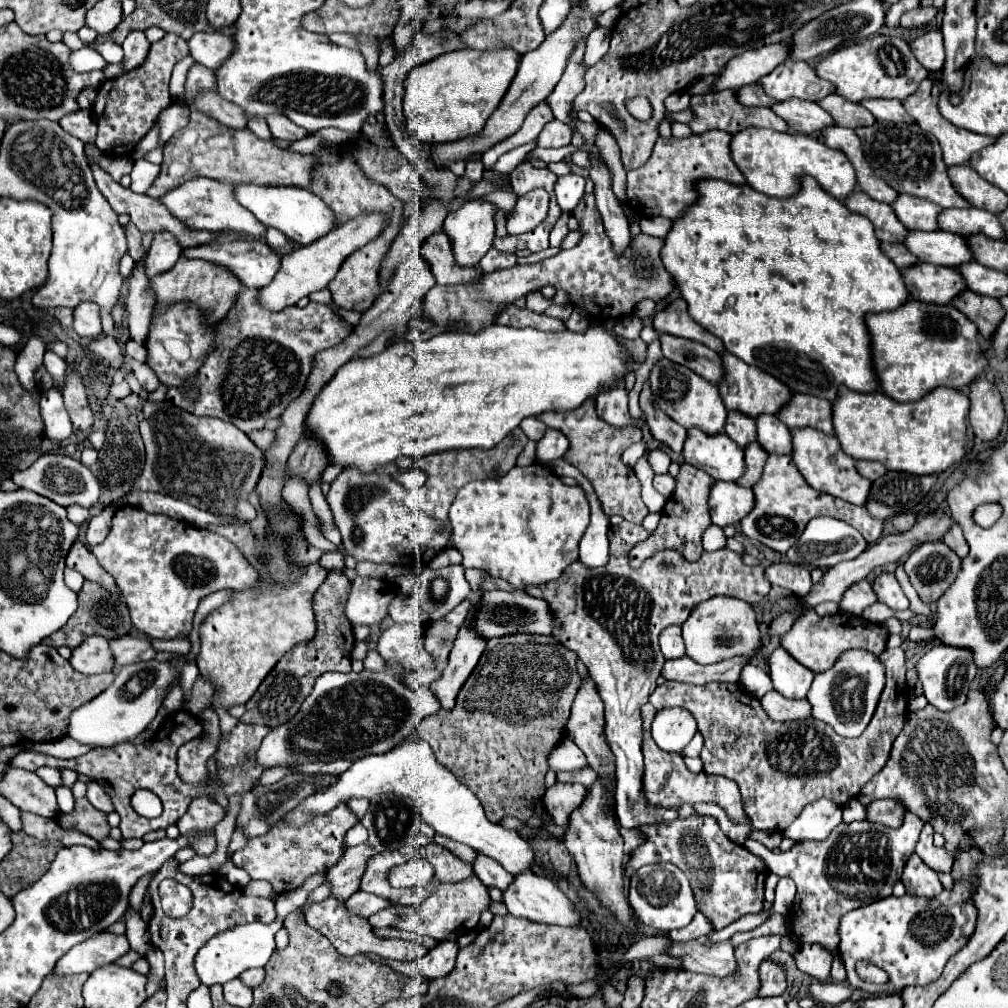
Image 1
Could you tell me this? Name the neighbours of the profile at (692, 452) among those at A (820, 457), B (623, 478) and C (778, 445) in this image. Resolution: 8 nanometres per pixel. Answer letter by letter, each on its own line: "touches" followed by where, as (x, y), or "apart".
A: apart
B: apart
C: apart

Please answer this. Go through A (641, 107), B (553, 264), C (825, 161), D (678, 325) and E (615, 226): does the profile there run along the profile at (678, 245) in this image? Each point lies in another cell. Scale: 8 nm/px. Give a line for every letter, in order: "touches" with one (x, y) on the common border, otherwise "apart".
A: apart
B: touches (663, 264)
C: touches (797, 190)
D: touches (702, 325)
E: apart

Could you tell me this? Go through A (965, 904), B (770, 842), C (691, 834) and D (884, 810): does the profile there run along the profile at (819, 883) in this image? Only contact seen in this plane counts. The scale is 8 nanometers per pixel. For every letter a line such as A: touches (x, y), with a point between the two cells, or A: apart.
A: touches (850, 911)
B: touches (759, 842)
C: touches (758, 857)
D: touches (886, 825)

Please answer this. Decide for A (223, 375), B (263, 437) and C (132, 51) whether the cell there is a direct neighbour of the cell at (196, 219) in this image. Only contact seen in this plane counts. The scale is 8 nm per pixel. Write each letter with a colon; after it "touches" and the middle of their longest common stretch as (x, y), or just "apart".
A: apart
B: apart
C: apart

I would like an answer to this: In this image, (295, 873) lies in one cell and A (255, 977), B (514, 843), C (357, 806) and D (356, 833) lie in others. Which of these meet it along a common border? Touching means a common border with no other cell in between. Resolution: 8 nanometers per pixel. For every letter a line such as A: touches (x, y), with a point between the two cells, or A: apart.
A: apart
B: touches (309, 822)
C: touches (352, 812)
D: touches (347, 832)

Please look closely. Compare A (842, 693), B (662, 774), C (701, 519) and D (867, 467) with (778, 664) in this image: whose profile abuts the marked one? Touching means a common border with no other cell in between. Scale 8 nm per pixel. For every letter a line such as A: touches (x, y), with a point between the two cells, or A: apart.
A: touches (810, 686)
B: apart
C: apart
D: apart

